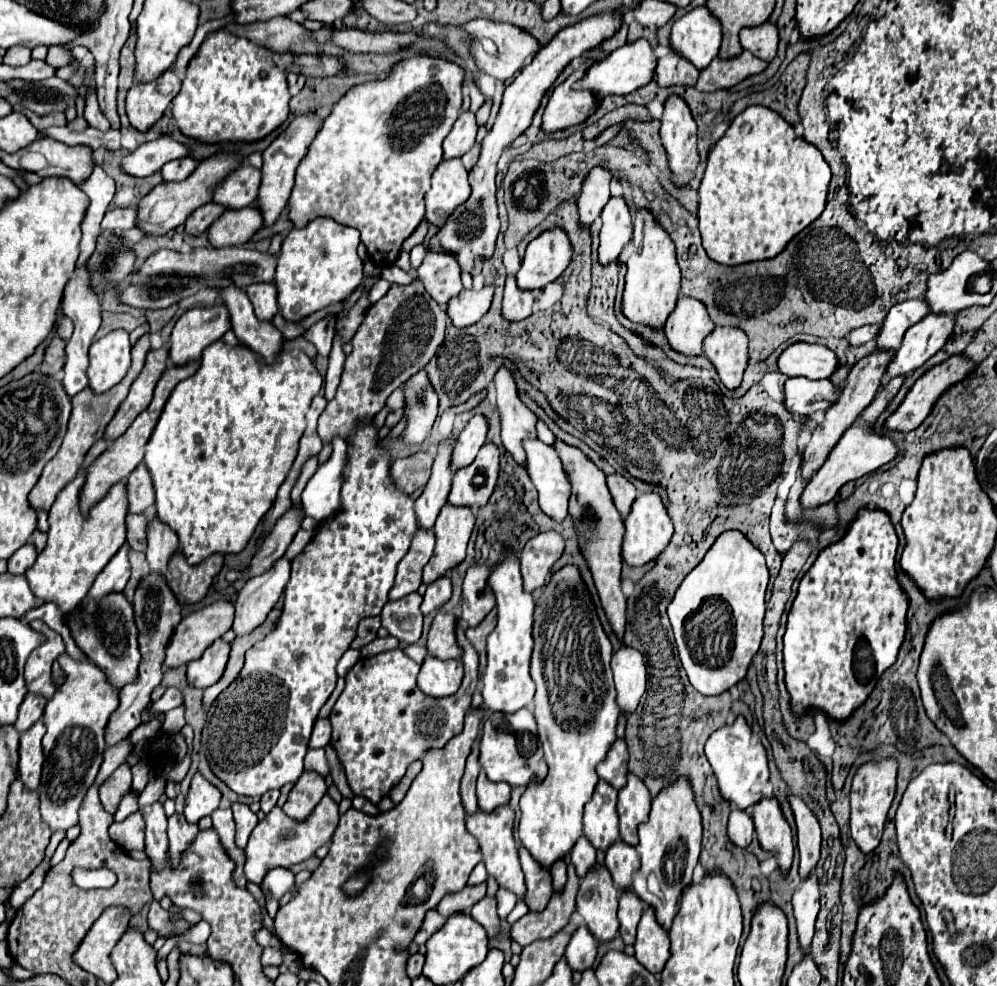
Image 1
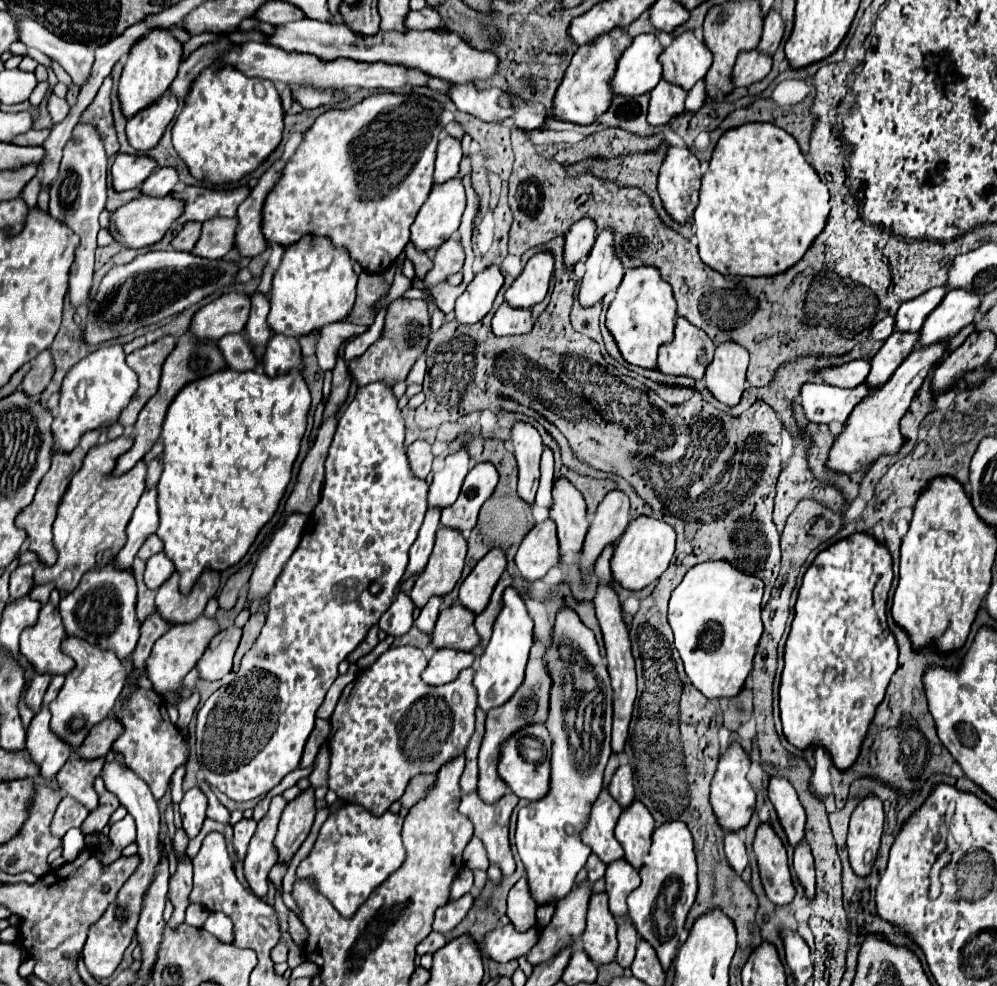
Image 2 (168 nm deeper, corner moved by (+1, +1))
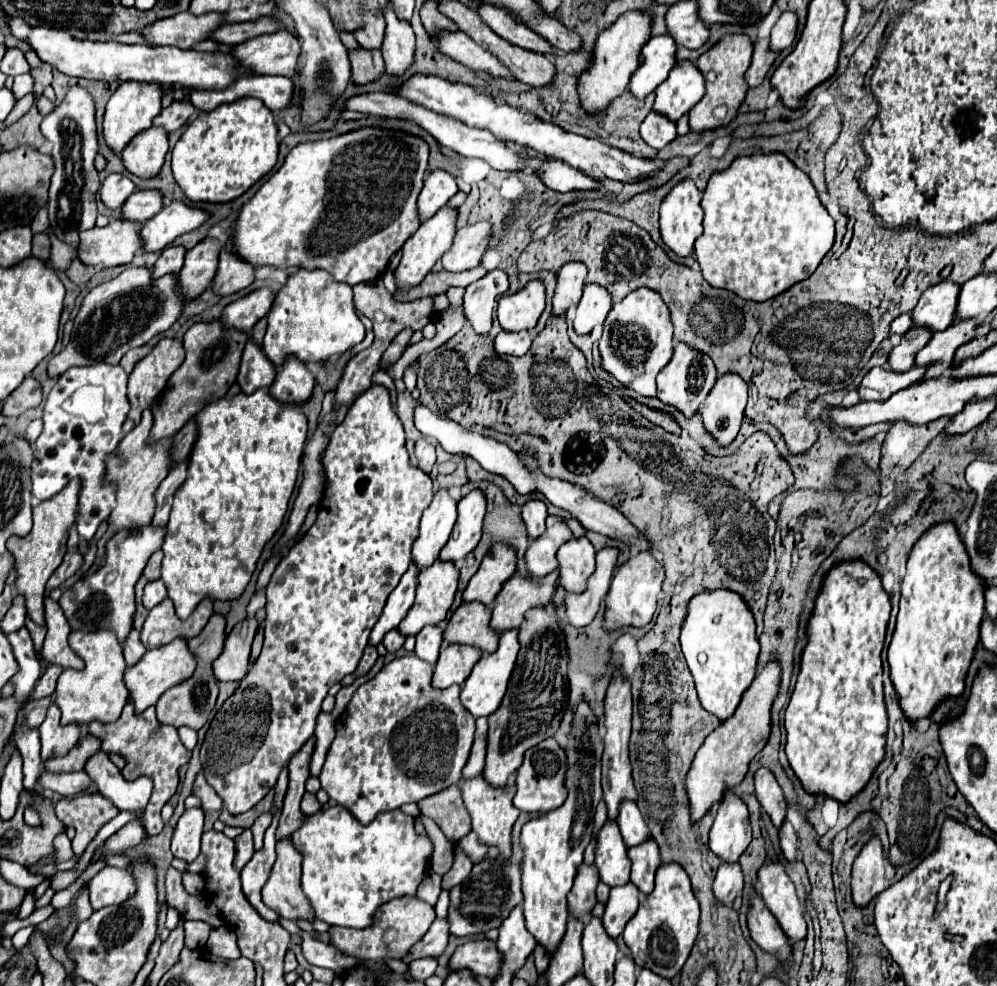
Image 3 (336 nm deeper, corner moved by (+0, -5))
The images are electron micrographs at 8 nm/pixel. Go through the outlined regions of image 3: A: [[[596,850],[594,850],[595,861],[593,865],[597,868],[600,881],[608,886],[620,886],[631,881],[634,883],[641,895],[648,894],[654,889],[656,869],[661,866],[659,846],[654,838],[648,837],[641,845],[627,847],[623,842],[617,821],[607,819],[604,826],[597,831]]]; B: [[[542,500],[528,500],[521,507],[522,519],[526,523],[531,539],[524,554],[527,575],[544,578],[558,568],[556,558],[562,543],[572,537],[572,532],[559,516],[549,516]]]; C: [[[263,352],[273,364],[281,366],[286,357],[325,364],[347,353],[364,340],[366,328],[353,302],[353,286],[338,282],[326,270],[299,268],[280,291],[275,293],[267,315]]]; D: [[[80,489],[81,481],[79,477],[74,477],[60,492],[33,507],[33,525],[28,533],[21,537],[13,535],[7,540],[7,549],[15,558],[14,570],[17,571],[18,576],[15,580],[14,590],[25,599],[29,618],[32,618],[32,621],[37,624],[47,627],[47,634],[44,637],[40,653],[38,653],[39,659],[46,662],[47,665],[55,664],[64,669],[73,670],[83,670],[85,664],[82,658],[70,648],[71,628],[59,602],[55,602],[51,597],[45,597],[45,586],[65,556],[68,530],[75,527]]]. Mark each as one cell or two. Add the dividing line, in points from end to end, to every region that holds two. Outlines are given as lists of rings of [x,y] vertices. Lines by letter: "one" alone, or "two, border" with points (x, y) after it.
A: two, border (627, 847), (626, 852), (630, 861), (630, 880)
B: two, border (548, 514), (544, 520), (542, 532), (537, 537), (531, 539)
C: one
D: two, border (45, 597), (42, 600), (45, 624)

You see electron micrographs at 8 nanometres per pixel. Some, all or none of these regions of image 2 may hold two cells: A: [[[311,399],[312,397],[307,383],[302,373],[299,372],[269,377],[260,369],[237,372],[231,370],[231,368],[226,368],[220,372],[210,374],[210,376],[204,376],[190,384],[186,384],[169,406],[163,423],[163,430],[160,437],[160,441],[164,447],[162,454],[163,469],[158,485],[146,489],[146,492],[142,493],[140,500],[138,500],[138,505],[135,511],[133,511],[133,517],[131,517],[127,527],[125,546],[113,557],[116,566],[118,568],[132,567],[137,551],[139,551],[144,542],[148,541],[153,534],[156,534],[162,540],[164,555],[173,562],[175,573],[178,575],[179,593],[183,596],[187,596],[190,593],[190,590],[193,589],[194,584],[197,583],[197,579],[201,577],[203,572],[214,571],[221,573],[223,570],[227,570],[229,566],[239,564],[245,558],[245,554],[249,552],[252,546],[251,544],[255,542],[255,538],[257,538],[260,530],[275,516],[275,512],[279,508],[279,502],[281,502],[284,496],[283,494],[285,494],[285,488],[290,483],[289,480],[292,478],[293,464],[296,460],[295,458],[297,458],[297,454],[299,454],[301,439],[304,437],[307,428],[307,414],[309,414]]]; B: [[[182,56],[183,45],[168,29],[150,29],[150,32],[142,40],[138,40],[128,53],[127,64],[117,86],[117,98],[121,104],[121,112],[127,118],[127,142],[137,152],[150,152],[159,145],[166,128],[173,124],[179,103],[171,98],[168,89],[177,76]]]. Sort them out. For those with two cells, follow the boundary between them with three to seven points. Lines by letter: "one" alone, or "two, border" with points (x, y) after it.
A: two, border (157, 485), (159, 521), (156, 533)
B: two, border (167, 90), (151, 106), (139, 111), (127, 120)

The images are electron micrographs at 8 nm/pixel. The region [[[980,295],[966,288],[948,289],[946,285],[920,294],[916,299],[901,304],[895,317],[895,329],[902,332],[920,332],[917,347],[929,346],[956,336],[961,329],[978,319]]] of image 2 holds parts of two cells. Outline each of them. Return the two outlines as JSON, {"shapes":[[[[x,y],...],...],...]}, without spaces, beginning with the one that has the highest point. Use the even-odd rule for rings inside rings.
{"shapes":[[[[946,285],[920,294],[916,299],[901,304],[895,317],[895,329],[902,332],[920,332],[925,319],[941,304],[948,292]]],[[[948,289],[941,304],[925,319],[917,347],[955,337],[961,329],[978,319],[980,304],[980,295],[969,289]]]]}

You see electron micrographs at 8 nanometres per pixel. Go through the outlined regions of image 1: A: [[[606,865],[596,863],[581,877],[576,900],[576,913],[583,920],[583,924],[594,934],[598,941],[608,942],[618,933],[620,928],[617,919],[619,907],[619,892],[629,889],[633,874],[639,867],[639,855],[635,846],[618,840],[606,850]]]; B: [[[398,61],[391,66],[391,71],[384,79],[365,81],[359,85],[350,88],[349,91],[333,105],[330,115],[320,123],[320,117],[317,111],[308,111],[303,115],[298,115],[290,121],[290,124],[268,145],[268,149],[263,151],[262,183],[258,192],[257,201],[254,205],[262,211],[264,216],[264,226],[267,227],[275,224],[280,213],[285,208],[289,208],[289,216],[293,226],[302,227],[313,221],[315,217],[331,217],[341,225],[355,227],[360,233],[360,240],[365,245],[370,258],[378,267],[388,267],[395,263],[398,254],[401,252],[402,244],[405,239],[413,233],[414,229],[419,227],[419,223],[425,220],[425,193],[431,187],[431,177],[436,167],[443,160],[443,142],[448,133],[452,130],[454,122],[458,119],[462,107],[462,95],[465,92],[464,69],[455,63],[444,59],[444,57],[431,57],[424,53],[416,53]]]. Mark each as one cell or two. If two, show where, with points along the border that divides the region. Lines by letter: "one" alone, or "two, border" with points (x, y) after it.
A: two, border (606, 865), (613, 882), (620, 890)
B: two, border (321, 123), (307, 147), (307, 151), (297, 164), (294, 183), (286, 203), (287, 207)

